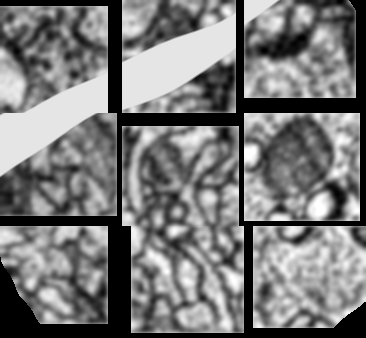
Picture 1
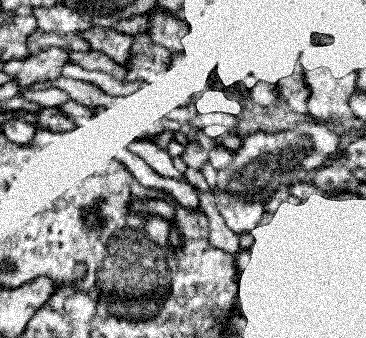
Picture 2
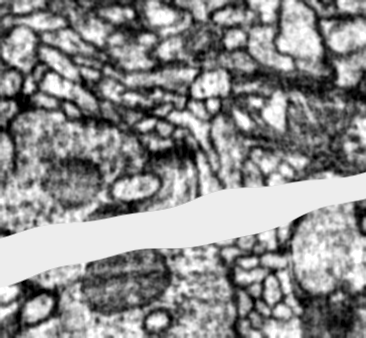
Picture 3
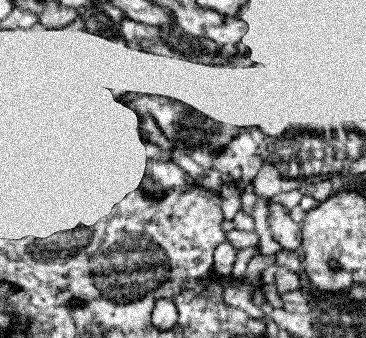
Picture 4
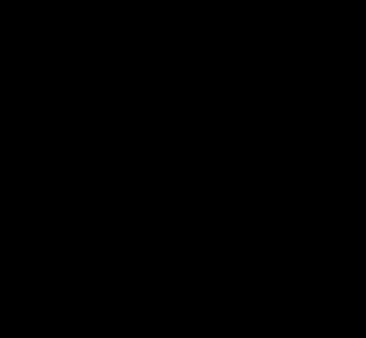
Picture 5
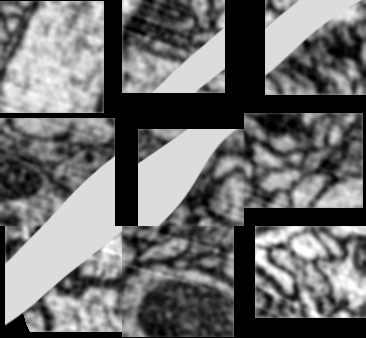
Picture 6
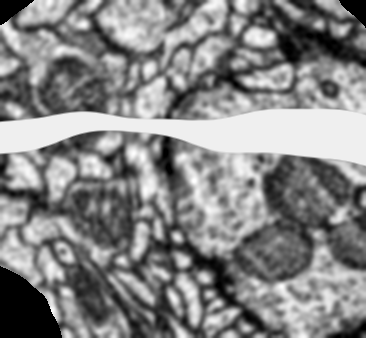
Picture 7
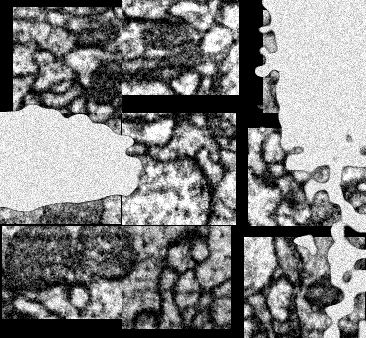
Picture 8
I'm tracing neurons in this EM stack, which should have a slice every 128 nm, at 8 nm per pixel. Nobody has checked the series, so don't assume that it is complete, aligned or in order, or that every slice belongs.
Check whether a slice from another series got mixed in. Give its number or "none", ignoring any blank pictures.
6

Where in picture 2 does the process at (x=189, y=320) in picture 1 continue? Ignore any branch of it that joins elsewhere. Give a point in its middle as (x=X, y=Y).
(x=42, y=67)

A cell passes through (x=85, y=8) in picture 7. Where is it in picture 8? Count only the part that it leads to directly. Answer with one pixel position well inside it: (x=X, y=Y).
(x=360, y=200)

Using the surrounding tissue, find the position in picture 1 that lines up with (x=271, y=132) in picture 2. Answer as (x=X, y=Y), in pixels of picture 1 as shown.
(x=99, y=142)

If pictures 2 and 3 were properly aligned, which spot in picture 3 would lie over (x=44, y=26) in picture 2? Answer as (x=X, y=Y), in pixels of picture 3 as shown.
(x=29, y=10)

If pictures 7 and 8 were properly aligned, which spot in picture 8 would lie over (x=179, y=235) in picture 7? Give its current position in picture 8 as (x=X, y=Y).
(x=144, y=153)

